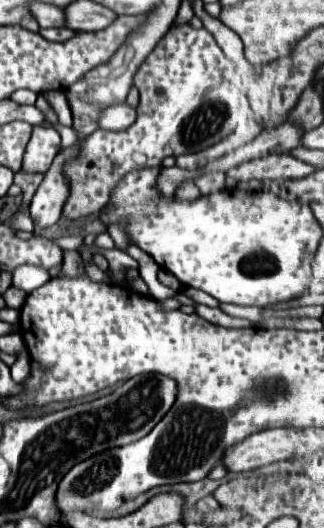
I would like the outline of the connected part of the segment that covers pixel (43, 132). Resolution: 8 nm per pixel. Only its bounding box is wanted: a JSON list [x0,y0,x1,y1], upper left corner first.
[23,125,61,173]

